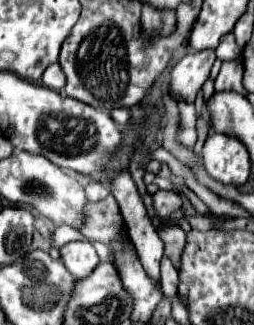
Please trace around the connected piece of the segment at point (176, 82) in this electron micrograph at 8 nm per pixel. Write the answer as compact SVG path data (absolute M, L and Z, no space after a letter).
M200 50L200 52L188 52L174 68L170 78L170 90L172 94L180 94L188 102L194 102L198 90L206 82L212 64L216 60L214 50Z

